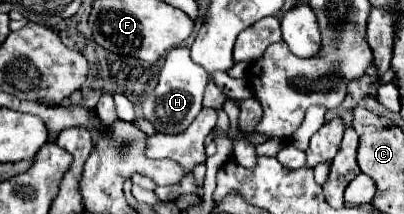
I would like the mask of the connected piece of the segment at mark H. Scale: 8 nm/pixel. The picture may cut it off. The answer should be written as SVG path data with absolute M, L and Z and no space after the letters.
M174 47L166 55L156 89L142 101L144 119L148 119L154 125L154 129L164 135L178 135L180 131L186 131L186 127L196 119L196 115L202 109L202 95L206 89L206 81L208 73L190 59L190 49Z

